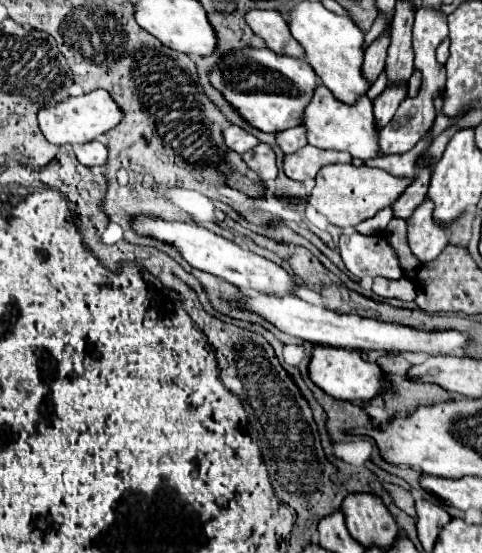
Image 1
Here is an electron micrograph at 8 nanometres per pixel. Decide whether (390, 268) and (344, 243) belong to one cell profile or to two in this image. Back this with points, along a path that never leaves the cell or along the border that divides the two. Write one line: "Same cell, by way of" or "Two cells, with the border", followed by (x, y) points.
Same cell, by way of (346, 252)

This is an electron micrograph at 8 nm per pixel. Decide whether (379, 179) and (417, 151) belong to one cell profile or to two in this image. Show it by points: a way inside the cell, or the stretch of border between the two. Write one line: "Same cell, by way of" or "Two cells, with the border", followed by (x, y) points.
Two cells, with the border (366, 165), (373, 168), (380, 168), (381, 170), (385, 170), (385, 172), (389, 172), (389, 174), (392, 174), (397, 178), (404, 178), (412, 181)

